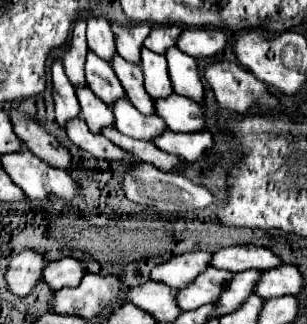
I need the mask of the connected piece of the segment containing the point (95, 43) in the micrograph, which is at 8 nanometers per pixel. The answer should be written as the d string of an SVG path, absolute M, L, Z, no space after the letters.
M105 18L87 20L87 44L101 60L111 62L111 56L117 56L115 36L111 32L111 24Z

